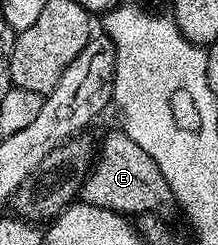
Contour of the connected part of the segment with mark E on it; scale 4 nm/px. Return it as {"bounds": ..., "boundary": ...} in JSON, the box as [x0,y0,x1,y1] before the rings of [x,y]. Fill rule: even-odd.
{"bounds":[81,128,176,216],"boundary":[[[119,128],[105,135],[103,143],[97,146],[97,157],[81,183],[81,198],[90,206],[124,216],[163,214],[170,206],[176,205],[175,193],[169,188],[165,176],[161,176],[161,168],[157,168],[153,156],[149,156],[141,144],[129,140],[129,136]]]}

